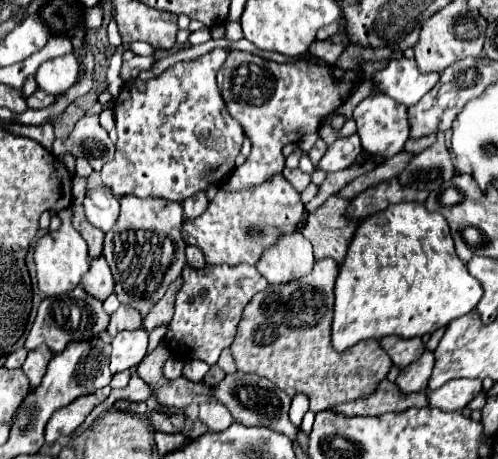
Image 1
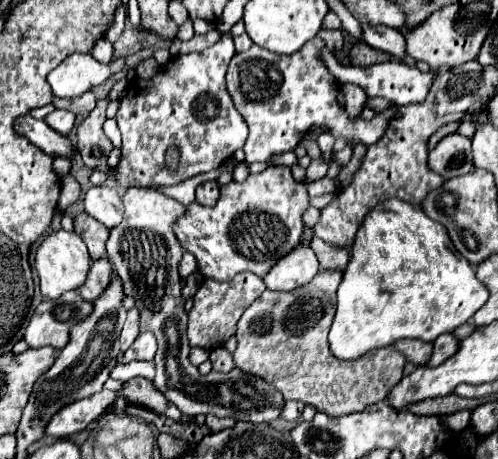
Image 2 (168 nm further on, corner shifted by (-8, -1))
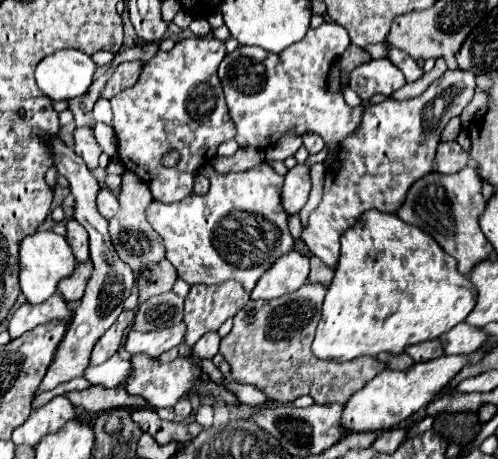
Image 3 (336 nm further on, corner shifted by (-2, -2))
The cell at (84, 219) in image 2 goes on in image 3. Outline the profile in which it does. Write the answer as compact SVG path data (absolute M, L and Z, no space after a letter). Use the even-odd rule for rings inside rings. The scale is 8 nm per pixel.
M70 218L70 220L66 222L66 228L68 228L66 238L70 240L70 248L72 248L74 256L76 256L76 260L78 260L78 262L86 262L86 260L90 258L86 230L84 230L84 228L74 220L74 218Z

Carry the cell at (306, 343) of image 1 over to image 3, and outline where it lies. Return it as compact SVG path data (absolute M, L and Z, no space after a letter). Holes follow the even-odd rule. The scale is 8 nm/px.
M306 282L294 294L276 300L252 300L234 316L232 332L222 338L220 354L230 364L230 376L238 384L260 388L270 400L292 404L298 396L310 394L316 404L346 404L354 392L364 388L374 376L388 368L374 356L338 364L314 358L310 346L322 314L322 300L328 288Z

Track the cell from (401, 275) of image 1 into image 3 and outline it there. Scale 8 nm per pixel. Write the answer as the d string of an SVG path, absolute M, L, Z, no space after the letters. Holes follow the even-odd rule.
M376 208L366 210L360 220L342 234L342 254L336 264L336 276L328 286L322 320L312 344L314 356L348 362L360 356L378 356L380 352L402 354L410 344L446 334L456 324L464 322L476 304L474 284L468 276L460 274L456 266L456 260L418 226L400 220L396 214L380 212Z

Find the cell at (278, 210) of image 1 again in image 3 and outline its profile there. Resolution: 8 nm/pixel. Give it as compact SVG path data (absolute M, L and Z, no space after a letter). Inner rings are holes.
M262 162L246 172L220 174L210 164L198 170L210 180L210 190L204 196L190 194L180 202L162 204L152 202L146 210L146 218L152 228L162 236L166 246L166 258L176 266L178 276L190 286L194 284L220 284L224 280L238 280L244 284L246 292L252 292L258 278L286 252L292 250L294 238L288 230L288 214L280 202L284 178L278 176L270 164Z

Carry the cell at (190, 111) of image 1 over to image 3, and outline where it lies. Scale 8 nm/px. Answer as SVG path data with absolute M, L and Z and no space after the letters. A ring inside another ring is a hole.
M214 36L180 40L170 52L160 50L142 68L138 82L110 100L114 112L112 124L118 136L118 158L126 170L148 184L156 202L178 202L192 194L198 170L214 160L222 142L236 138L236 128L216 76L224 56L226 46ZM170 148L176 148L182 158L174 168L164 168L160 158Z

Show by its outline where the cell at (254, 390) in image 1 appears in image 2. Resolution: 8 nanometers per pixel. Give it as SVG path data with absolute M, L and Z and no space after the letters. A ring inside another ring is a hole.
M130 187L124 197L124 219L120 225L110 229L110 237L106 241L106 257L116 267L116 273L124 281L124 293L136 301L136 307L140 311L140 331L152 331L158 339L158 351L154 357L156 363L156 389L168 399L168 403L176 405L184 415L216 415L216 417L234 417L240 421L250 423L270 423L272 419L280 417L280 407L284 405L282 395L268 385L264 379L244 373L238 367L230 373L218 373L218 377L204 377L200 375L198 367L192 367L188 361L188 337L186 337L186 323L188 313L184 309L184 297L182 297L182 285L178 277L178 263L182 259L184 249L180 247L176 235L172 233L172 223L184 213L184 205L178 203L172 197L162 195L156 189L138 189Z

